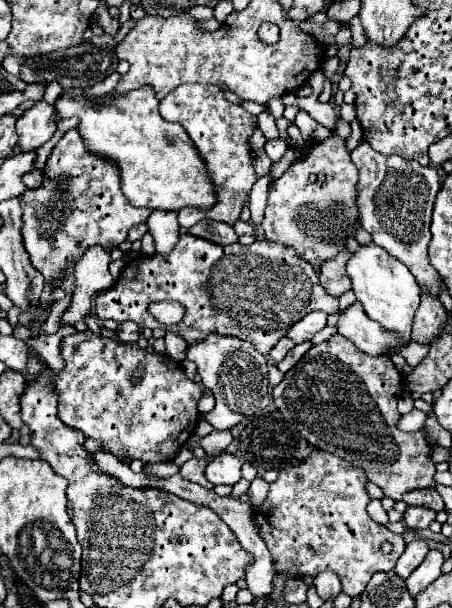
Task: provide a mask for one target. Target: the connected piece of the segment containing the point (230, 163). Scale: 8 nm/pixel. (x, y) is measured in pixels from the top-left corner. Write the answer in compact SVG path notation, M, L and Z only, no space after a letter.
M184 84L174 92L170 92L160 102L160 114L168 122L182 124L188 136L194 140L200 156L206 162L206 168L212 176L218 196L218 202L212 210L198 210L198 208L180 210L178 212L180 226L190 228L204 218L226 222L232 226L240 216L240 210L252 190L252 184L256 182L249 139L258 128L257 117L248 114L242 106L230 104L218 86L204 86L204 84Z

